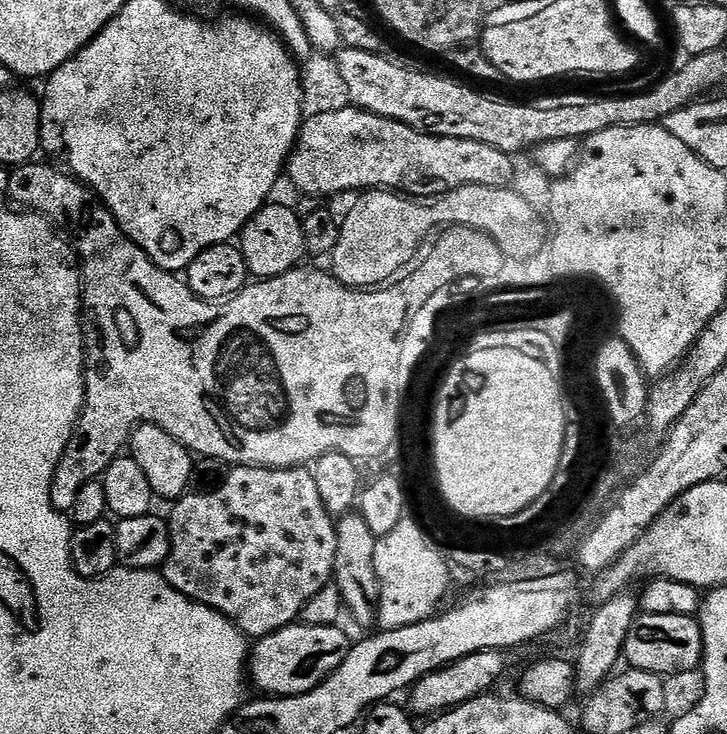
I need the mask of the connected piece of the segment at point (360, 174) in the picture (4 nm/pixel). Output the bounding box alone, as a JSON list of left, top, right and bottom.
[286,106,517,198]

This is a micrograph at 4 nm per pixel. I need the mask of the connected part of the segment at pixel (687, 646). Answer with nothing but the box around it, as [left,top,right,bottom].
[623,614,704,678]

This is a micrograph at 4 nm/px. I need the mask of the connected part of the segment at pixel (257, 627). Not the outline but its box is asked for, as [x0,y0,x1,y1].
[162,466,336,638]

